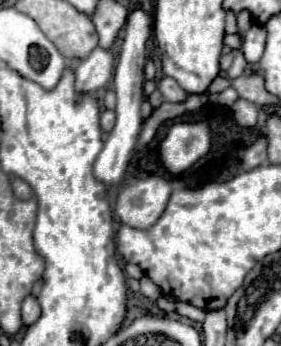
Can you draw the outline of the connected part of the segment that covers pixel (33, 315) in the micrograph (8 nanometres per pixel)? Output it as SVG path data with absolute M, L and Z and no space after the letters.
M27 296L27 298L23 300L21 316L23 316L23 324L25 324L25 326L31 326L31 324L39 318L39 302L37 302L33 296Z

